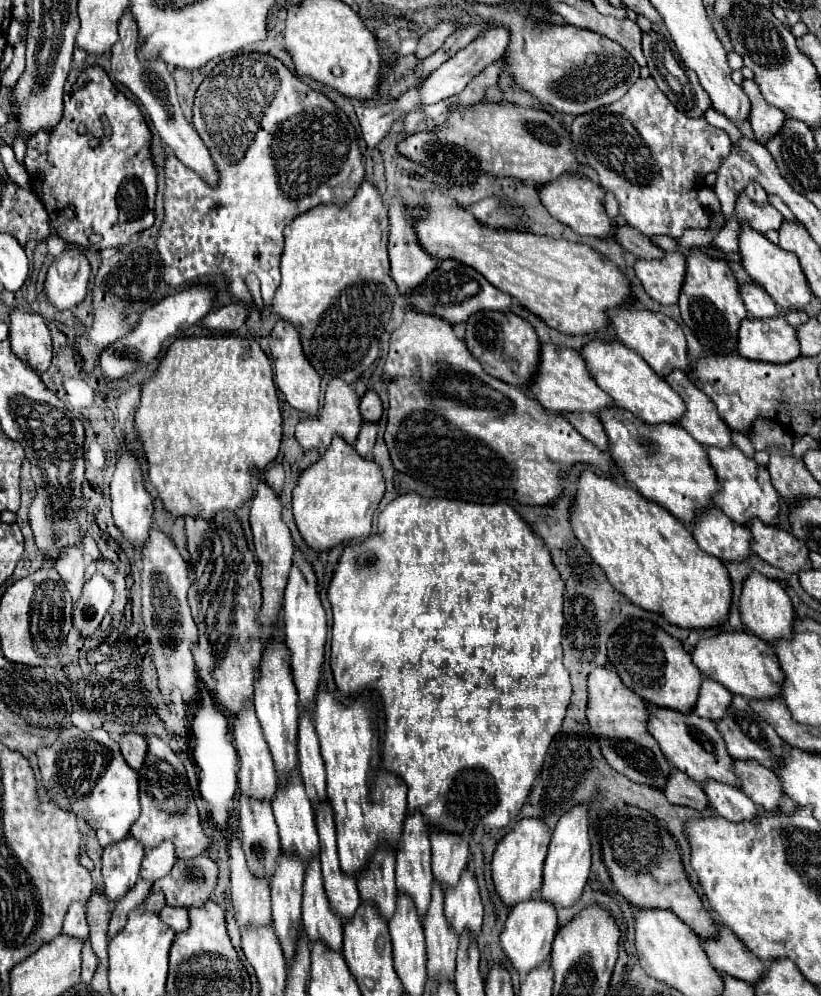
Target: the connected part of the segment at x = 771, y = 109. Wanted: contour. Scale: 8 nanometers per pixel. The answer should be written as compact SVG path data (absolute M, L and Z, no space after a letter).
M745 80L743 90L751 100L749 122L751 122L751 128L755 132L755 138L761 144L767 144L783 128L783 122L785 122L787 116L779 108L767 104L767 100L763 98L755 80Z

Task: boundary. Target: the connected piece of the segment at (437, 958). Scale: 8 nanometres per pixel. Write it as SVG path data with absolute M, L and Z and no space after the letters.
M433 882L431 906L427 910L427 918L423 918L423 928L429 976L451 980L455 974L457 934L447 926L447 918L443 918L443 886L439 886L439 882Z

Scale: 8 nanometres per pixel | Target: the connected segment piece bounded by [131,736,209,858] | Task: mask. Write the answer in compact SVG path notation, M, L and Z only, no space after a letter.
M147 736L147 742L149 742L149 752L143 768L139 770L141 816L131 826L131 836L143 842L147 850L159 846L163 840L171 840L175 844L175 854L179 858L199 856L207 850L209 838L201 826L201 816L195 806L193 790L185 774L185 766L159 736Z

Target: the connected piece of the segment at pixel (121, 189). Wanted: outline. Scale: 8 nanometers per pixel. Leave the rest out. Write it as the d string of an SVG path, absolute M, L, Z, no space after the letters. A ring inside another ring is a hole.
M89 66L85 68L77 82L73 84L71 92L65 94L63 98L63 118L55 124L55 130L39 130L39 134L33 134L29 140L27 140L27 154L25 154L25 168L33 180L33 190L35 194L39 196L39 200L43 202L49 218L51 218L51 226L55 228L55 232L69 244L79 244L79 246L93 246L97 250L103 250L103 248L121 248L129 242L131 234L135 232L143 232L147 230L153 222L155 222L155 194L157 194L157 168L155 168L155 162L153 162L153 156L151 156L151 130L149 130L149 124L145 122L139 106L129 100L123 92L119 92L115 88L115 84L109 80L107 72L101 68L101 66ZM105 122L111 126L111 134L105 132Z

